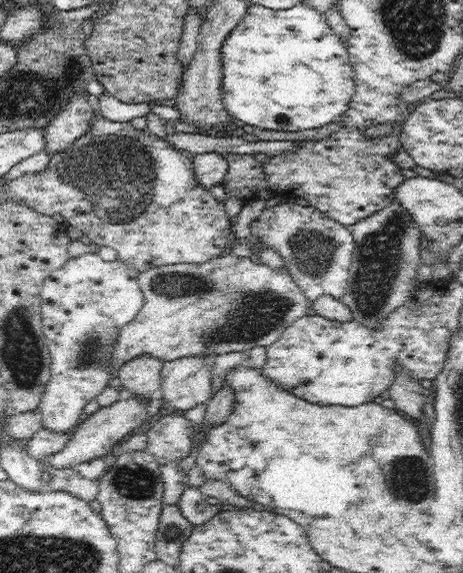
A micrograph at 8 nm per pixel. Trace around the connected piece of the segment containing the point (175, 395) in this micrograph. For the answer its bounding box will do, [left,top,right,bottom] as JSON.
[158,357,213,410]

